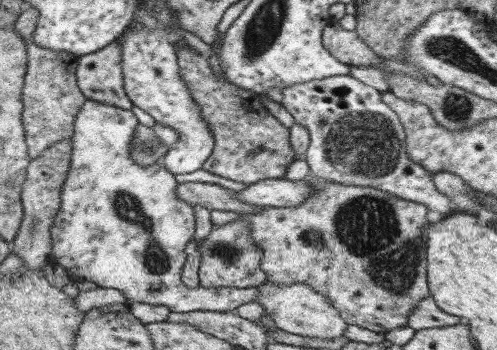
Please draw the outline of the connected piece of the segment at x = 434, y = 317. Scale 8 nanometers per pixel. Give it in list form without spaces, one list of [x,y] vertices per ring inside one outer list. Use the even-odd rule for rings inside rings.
[[[428,294],[416,303],[412,313],[408,313],[408,321],[405,325],[419,331],[427,328],[452,326],[462,321],[460,317],[441,311],[434,303],[434,299]]]

